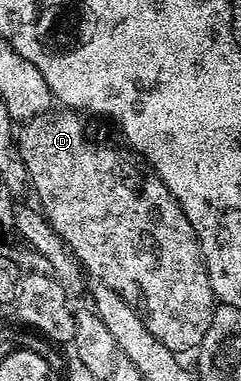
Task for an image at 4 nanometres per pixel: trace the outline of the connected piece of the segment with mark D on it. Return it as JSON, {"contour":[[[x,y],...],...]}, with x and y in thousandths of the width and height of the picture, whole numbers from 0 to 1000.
{"contour":[[[274,281],[249,283],[241,291],[249,297],[199,291],[170,299],[166,307],[91,320],[83,339],[95,341],[83,349],[75,341],[71,349],[79,404],[112,441],[112,472],[137,507],[145,496],[149,512],[162,514],[158,546],[195,567],[195,583],[228,598],[237,617],[253,617],[253,627],[307,667],[311,682],[328,688],[332,698],[373,724],[419,732],[419,743],[452,743],[452,753],[469,753],[469,764],[485,764],[485,774],[502,774],[519,785],[519,795],[535,795],[560,808],[568,827],[585,827],[602,858],[618,858],[618,869],[635,869],[635,879],[651,879],[651,890],[668,890],[668,900],[685,900],[685,911],[701,911],[734,932],[763,932],[759,927],[784,924],[788,916],[793,924],[822,919],[826,906],[851,890],[851,869],[867,869],[867,848],[884,848],[900,793],[884,753],[867,743],[851,680],[826,646],[826,619],[801,606],[784,575],[768,575],[768,554],[751,554],[743,525],[710,509],[701,491],[685,491],[685,480],[651,462],[639,441],[598,423],[556,391],[510,375],[490,381],[461,362],[461,349],[423,328],[423,323],[432,325],[423,315]]]}

